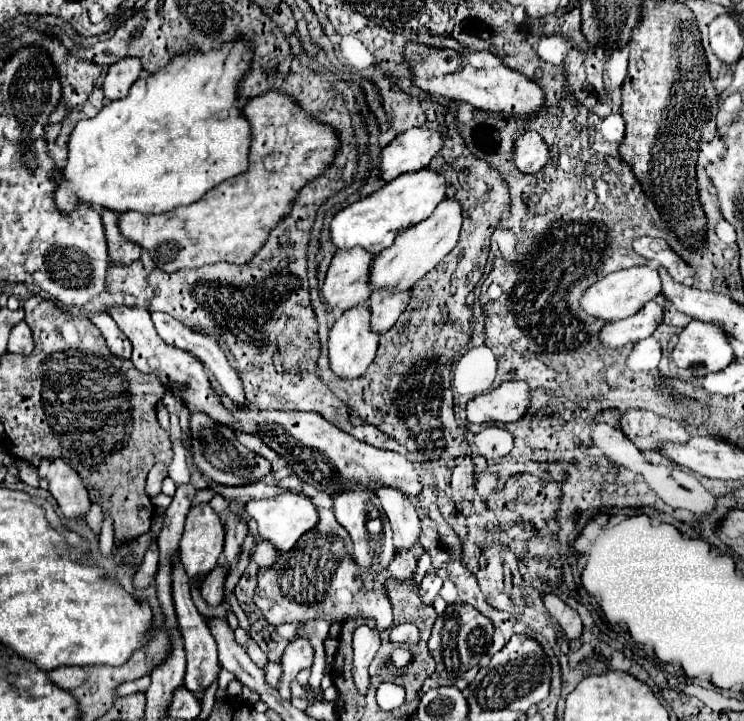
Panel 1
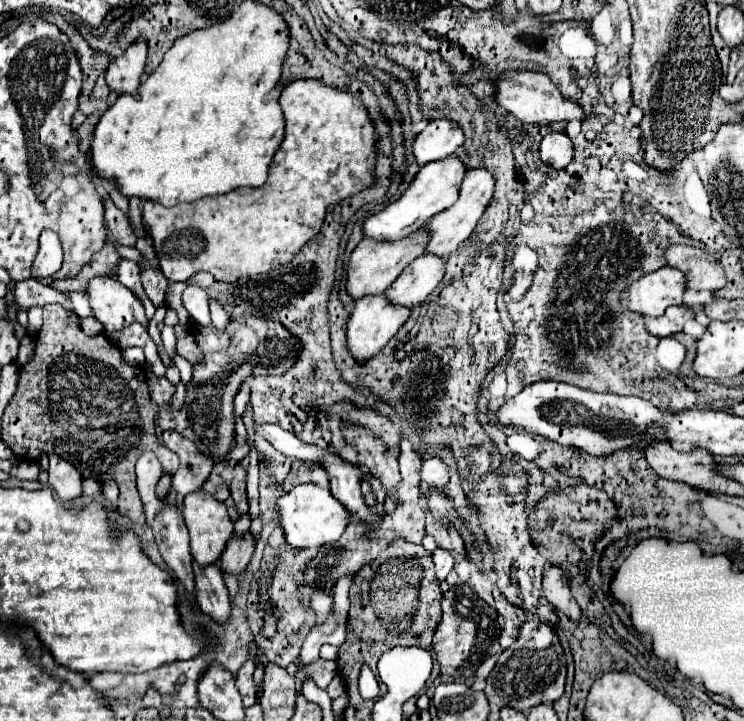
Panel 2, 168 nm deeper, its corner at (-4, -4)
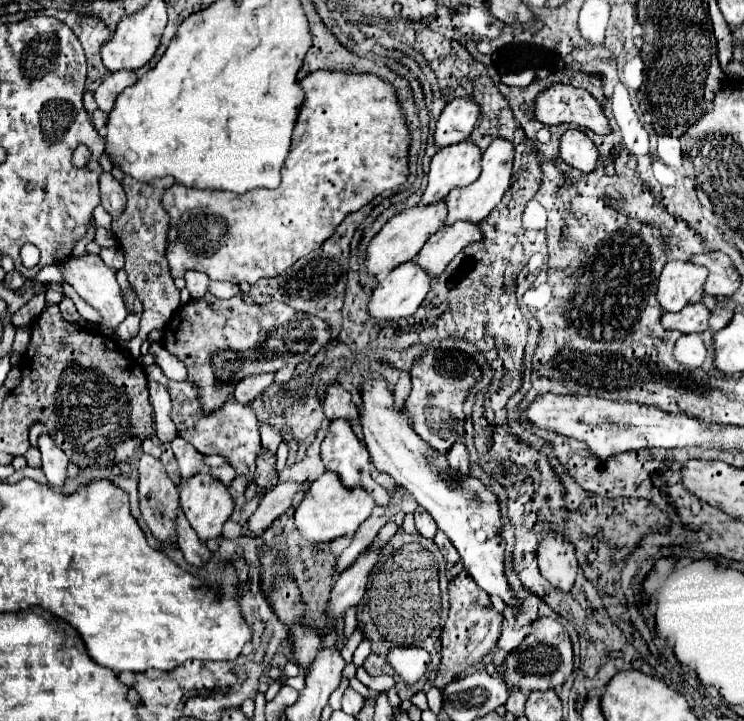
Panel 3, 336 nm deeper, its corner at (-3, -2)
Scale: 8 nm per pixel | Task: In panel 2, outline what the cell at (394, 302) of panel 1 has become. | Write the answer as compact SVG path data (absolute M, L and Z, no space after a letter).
M421 254L415 258L399 278L387 288L387 298L395 304L403 304L407 308L425 302L425 298L437 288L441 278L445 276L445 258L437 254Z

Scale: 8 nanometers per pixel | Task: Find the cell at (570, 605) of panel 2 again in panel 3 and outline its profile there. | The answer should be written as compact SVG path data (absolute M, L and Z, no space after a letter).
M556 534L542 538L538 548L540 574L560 592L568 594L574 586L578 574L578 562L574 556L574 546Z

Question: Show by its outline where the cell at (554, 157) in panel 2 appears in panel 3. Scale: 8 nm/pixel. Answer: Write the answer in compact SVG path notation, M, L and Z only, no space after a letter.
M566 130L558 148L560 160L582 172L590 172L598 166L598 150L582 130Z

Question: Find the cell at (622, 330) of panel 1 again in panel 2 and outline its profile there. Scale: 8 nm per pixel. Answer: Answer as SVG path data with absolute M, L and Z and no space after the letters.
M671 306L667 308L667 312L663 316L657 318L649 318L647 322L647 330L655 336L673 336L677 332L683 330L687 320L693 320L695 312L687 306Z

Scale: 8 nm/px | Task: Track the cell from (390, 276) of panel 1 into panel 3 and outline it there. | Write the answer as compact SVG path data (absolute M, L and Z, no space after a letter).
M498 138L494 140L488 150L482 154L482 172L478 176L476 182L472 182L470 186L464 188L454 188L450 192L450 196L446 196L446 206L448 206L448 220L446 226L458 222L458 220L474 220L474 222L482 222L502 200L504 192L510 186L510 172L512 172L512 158L514 158L514 148L508 140Z

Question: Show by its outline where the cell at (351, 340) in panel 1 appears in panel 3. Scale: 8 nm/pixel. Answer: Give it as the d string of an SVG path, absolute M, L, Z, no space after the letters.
M404 262L376 284L368 302L368 316L396 320L412 316L430 292L430 276L414 262Z

